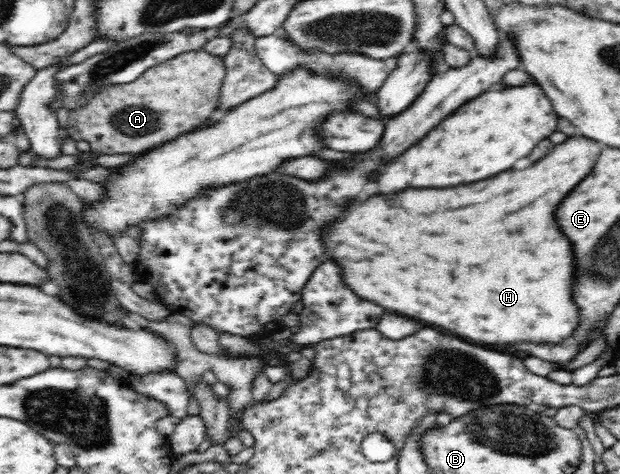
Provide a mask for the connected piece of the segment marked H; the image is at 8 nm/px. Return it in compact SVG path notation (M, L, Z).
M580 133L568 137L563 144L555 146L543 160L533 164L525 170L509 170L503 174L497 174L489 180L473 182L473 184L461 184L457 188L407 188L393 194L379 194L371 196L369 200L347 200L345 202L345 216L341 220L335 220L333 224L327 224L321 230L321 242L329 250L331 258L341 268L341 282L345 288L349 288L355 296L369 300L387 312L397 312L433 326L441 326L461 338L469 338L475 342L487 342L487 344L507 344L507 342L559 342L561 338L569 336L573 328L577 326L577 308L571 302L571 282L573 282L573 258L571 248L565 236L557 230L553 222L553 210L555 204L561 202L595 166L595 162L601 156L601 143L587 138Z

